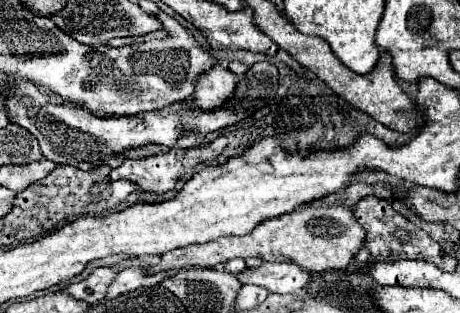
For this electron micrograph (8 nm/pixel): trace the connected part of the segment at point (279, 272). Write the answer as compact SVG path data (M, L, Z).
M263 263L259 267L237 273L237 279L243 285L259 285L271 293L297 293L307 287L311 273L303 271L295 263Z

